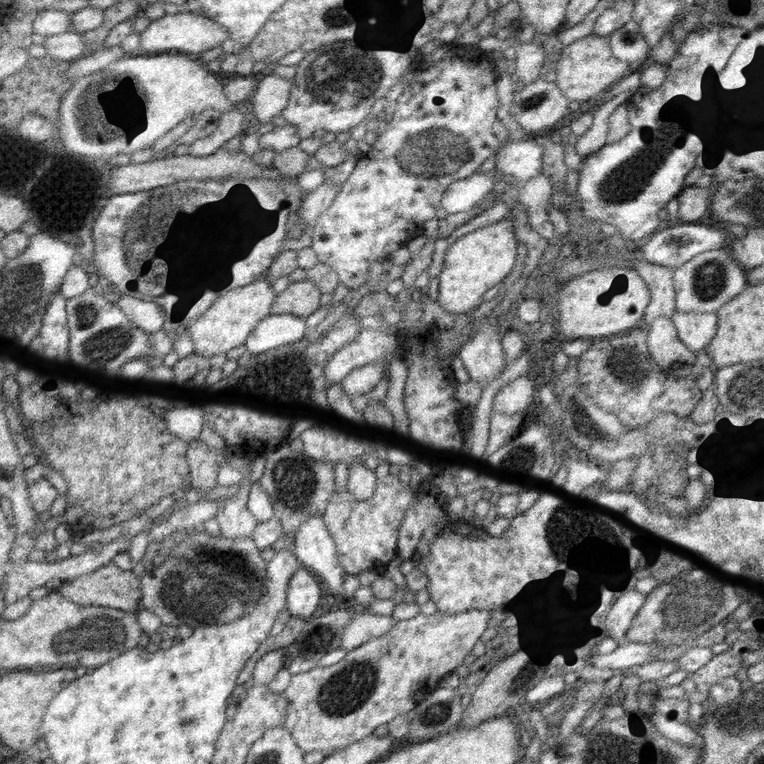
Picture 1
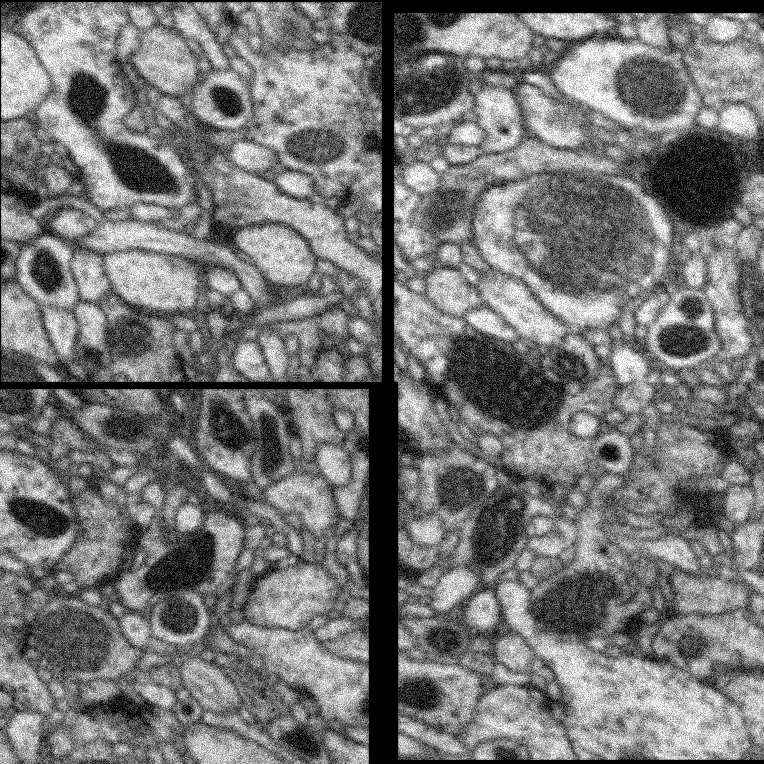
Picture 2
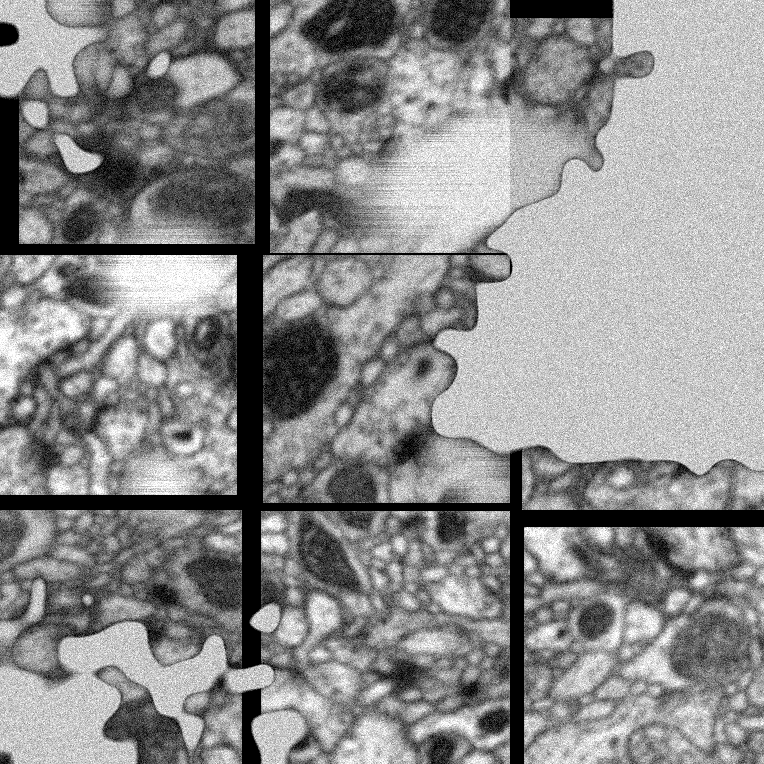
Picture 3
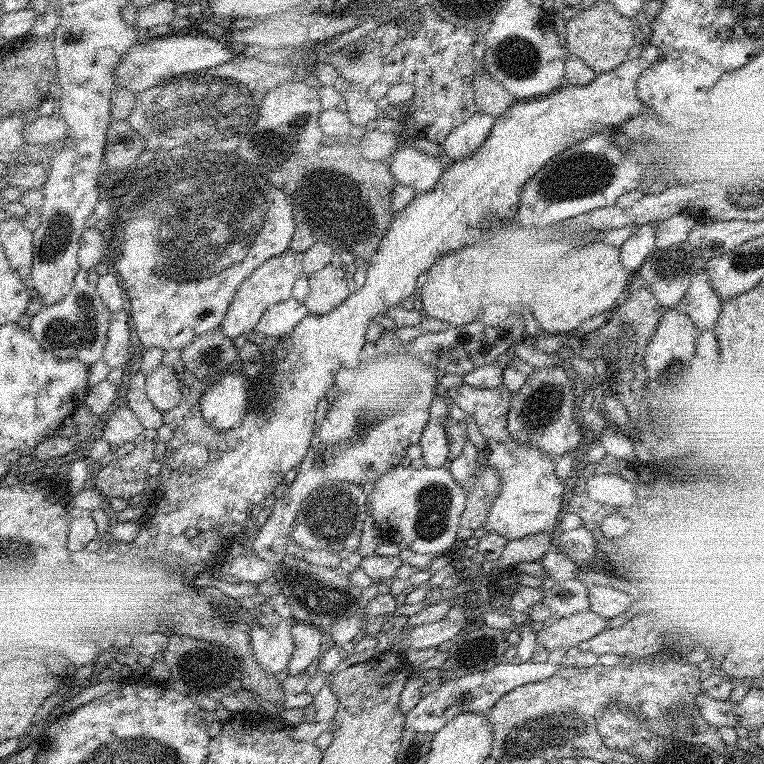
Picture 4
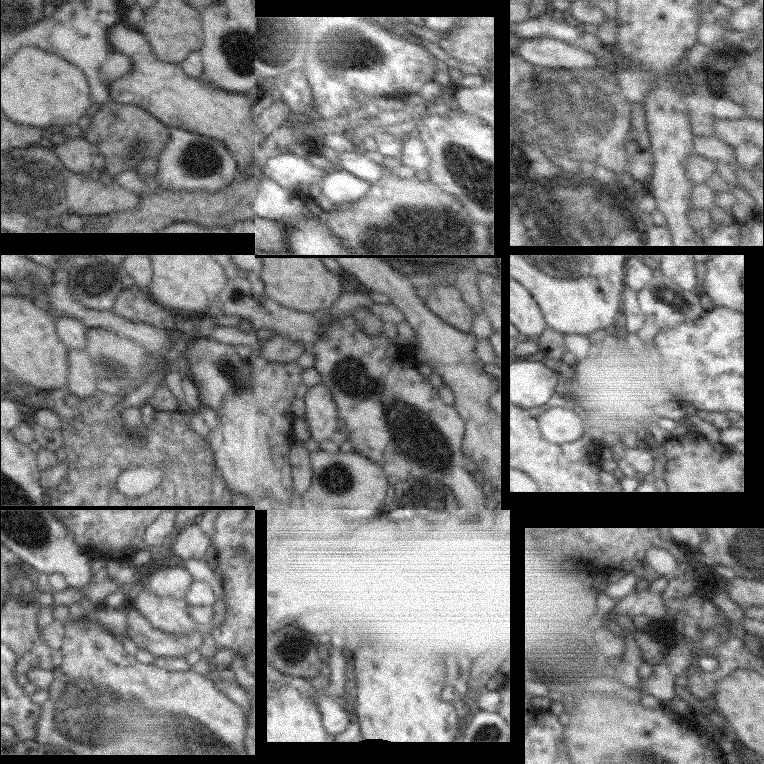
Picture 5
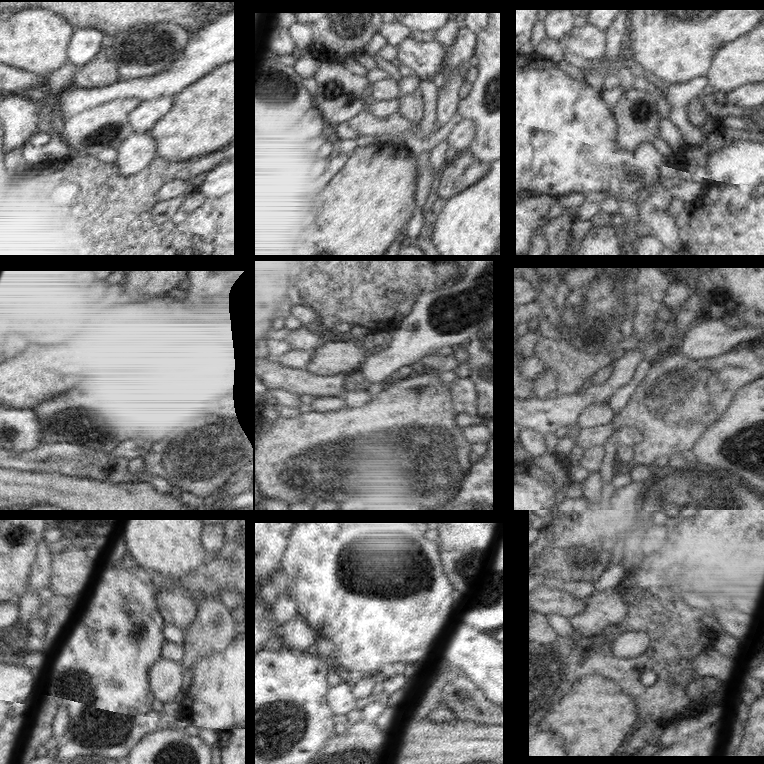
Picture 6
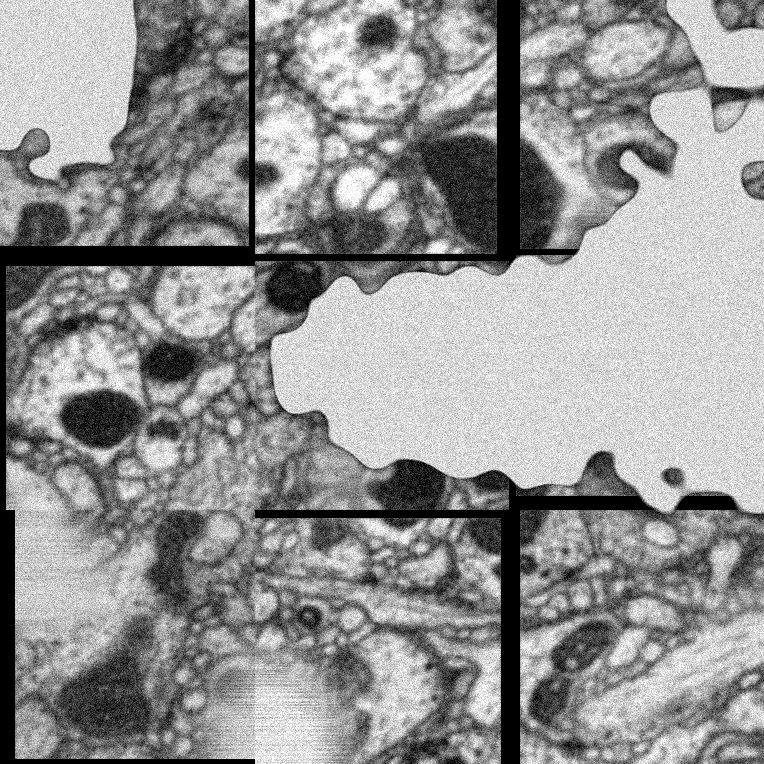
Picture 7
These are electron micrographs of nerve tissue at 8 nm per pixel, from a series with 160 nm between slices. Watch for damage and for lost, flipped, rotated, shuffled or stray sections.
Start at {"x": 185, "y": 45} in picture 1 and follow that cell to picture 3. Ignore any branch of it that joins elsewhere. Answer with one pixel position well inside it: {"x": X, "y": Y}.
{"x": 242, "y": 29}

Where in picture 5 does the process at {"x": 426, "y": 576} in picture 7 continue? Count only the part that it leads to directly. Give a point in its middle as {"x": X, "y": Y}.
{"x": 378, "y": 534}

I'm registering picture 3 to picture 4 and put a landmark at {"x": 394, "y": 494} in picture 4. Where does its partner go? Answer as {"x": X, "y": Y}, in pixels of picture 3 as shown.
{"x": 414, "y": 486}

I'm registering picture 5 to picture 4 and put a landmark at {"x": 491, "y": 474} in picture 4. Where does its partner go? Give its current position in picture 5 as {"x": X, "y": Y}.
{"x": 274, "y": 460}

